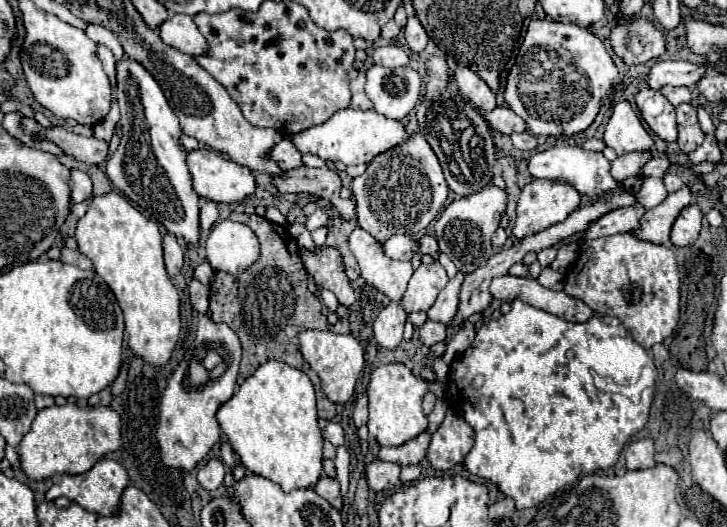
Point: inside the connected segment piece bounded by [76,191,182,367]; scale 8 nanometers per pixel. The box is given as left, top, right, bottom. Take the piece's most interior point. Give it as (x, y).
(126, 248)

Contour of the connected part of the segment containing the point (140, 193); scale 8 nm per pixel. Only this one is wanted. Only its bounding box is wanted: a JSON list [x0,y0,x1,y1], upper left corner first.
[106,55,198,245]

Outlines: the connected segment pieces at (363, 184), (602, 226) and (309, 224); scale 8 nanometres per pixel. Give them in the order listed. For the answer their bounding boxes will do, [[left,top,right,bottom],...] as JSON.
[[352,133,448,239],[584,201,646,239],[304,207,330,231]]

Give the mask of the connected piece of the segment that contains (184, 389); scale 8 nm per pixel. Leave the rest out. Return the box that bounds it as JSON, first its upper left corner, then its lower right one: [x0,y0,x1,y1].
[156,315,240,471]

